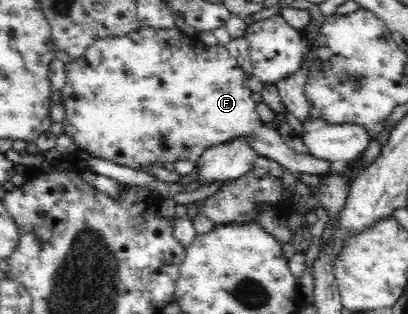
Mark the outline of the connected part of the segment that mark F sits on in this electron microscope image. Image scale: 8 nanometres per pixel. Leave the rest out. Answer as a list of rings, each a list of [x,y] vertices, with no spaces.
[[[141,25],[136,32],[131,32],[128,35],[129,36],[117,37],[113,40],[100,40],[86,50],[83,58],[76,59],[65,66],[66,82],[60,90],[66,111],[63,123],[66,125],[65,134],[75,140],[79,150],[88,150],[89,152],[93,152],[91,155],[95,156],[97,159],[106,159],[116,162],[116,164],[139,170],[141,166],[148,164],[160,165],[159,162],[161,160],[174,162],[182,158],[194,163],[205,150],[222,144],[231,138],[246,135],[246,137],[250,139],[252,149],[254,149],[259,156],[265,156],[281,164],[282,168],[285,168],[285,170],[288,170],[288,172],[291,172],[295,176],[300,175],[303,177],[309,174],[315,178],[321,178],[324,177],[324,174],[329,174],[333,167],[335,167],[329,160],[317,159],[314,156],[310,156],[308,153],[296,153],[296,151],[288,147],[280,138],[277,129],[269,129],[261,122],[261,119],[255,111],[255,101],[252,99],[253,92],[248,89],[247,73],[238,66],[236,59],[227,52],[225,46],[220,46],[199,35],[188,37],[186,34],[174,28],[152,28],[150,26]]]

